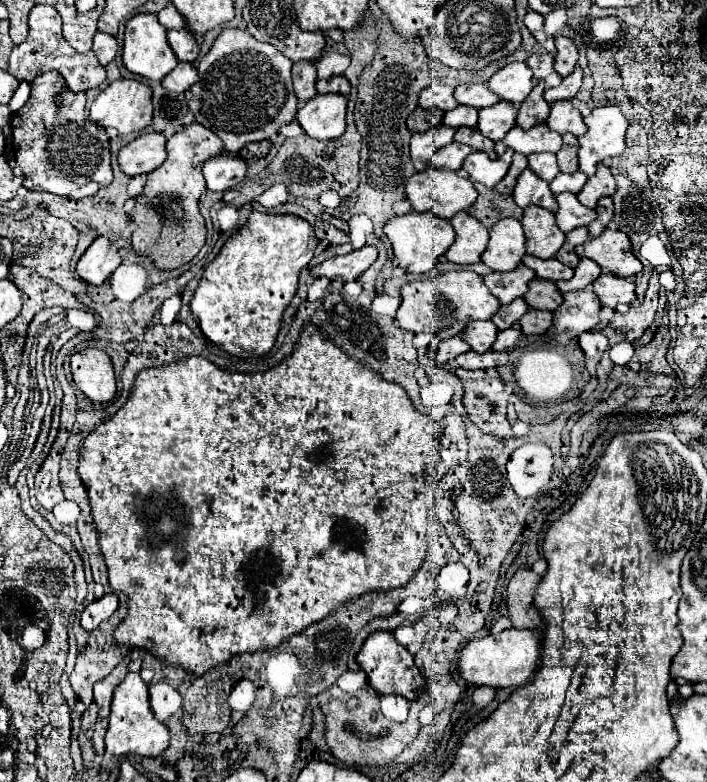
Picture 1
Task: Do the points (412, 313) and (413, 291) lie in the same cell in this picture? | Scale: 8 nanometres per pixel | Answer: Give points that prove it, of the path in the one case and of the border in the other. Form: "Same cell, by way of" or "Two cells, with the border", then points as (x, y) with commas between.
Same cell, by way of (409, 303)

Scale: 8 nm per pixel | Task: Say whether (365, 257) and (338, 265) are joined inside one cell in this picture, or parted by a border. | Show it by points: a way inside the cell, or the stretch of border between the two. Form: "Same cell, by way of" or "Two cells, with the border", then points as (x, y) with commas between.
Same cell, by way of (339, 264)

